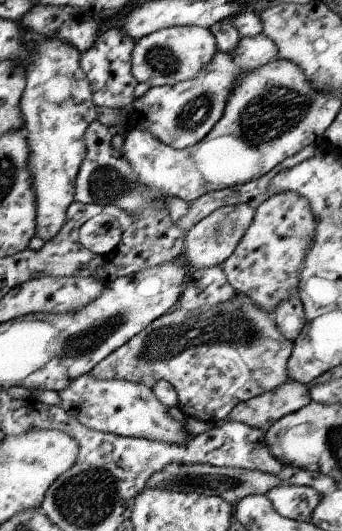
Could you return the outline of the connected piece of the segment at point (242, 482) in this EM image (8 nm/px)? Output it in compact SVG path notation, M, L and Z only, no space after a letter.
M167 463L158 472L153 472L146 479L147 488L161 488L170 492L195 492L206 496L216 496L224 499L227 503L234 505L245 496L253 494L264 494L273 486L280 483L277 476L261 473L257 470L246 470L245 468L228 468L214 466L208 463Z

